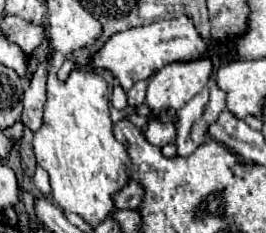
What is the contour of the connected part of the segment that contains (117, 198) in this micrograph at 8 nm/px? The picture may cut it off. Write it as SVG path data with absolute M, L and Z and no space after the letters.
M132 181L126 187L122 187L120 191L116 191L112 199L114 199L116 209L134 209L142 201L142 187L136 181Z

